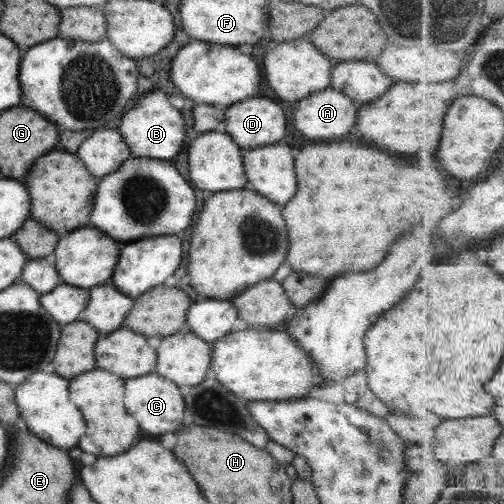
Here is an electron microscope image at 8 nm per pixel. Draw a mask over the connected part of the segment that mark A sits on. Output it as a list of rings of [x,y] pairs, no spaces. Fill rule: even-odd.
[[[321,90],[293,106],[293,128],[305,138],[352,136],[357,104],[334,90]]]

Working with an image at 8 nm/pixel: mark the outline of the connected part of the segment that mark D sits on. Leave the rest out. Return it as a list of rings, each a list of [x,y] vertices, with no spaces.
[[[248,98],[224,108],[220,129],[242,150],[273,144],[285,136],[285,114],[267,98]]]

